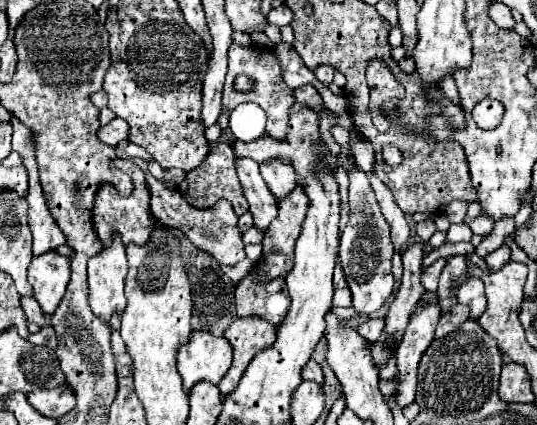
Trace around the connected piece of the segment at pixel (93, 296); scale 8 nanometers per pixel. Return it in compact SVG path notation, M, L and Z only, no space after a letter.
M113 234L111 246L105 246L101 254L89 258L89 304L99 318L109 320L115 310L125 308L125 276L125 246Z

